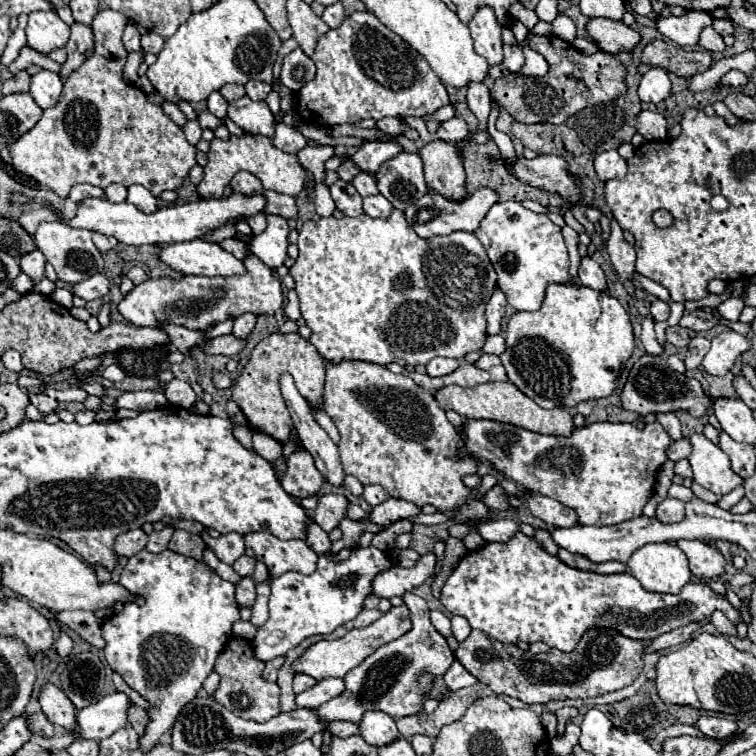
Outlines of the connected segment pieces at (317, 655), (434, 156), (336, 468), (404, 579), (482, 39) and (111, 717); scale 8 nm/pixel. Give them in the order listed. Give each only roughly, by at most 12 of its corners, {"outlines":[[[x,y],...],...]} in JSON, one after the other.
{"outlines":[[[393,606],[365,628],[313,644],[293,670],[343,678],[379,646],[411,630]],[[427,142],[423,160],[431,190],[465,198],[463,158],[453,142]],[[291,374],[279,378],[285,404],[317,470],[333,486],[345,472],[337,446],[317,424]],[[423,554],[413,568],[395,564],[375,576],[373,594],[401,596],[433,576],[437,558]],[[491,8],[469,22],[475,52],[503,64],[501,26]],[[123,692],[77,712],[73,732],[103,740],[127,726]]]}

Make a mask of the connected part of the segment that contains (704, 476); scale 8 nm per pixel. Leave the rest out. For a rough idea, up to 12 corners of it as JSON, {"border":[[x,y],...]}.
{"border":[[691,434],[689,464],[697,484],[721,496],[743,484],[729,456]]}

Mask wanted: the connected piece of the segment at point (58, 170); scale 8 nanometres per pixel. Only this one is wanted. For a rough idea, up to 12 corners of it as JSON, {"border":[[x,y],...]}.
{"border":[[95,16],[93,56],[9,146],[65,198],[87,182],[177,190],[183,130],[123,80],[127,18]]}

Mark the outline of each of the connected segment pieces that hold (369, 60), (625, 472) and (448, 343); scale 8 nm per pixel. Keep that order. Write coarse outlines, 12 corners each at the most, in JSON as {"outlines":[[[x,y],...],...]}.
{"outlines":[[[371,12],[323,34],[301,122],[425,116],[427,60]],[[467,420],[457,456],[579,522],[641,516],[673,442],[659,422],[545,436]],[[405,212],[319,218],[289,268],[327,360],[461,360],[495,268]]]}

